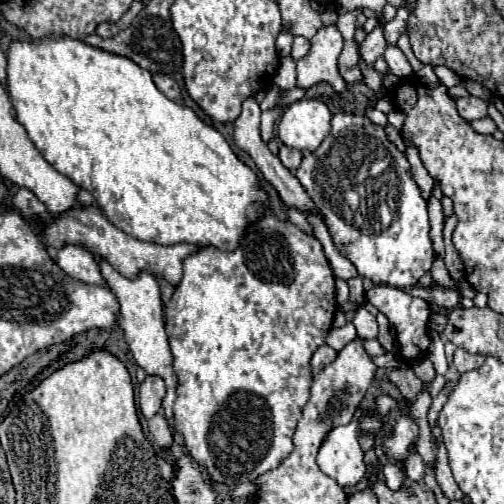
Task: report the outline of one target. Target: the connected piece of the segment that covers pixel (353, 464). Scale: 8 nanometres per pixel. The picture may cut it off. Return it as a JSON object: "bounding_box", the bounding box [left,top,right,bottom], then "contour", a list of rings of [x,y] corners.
{"bounding_box":[317,421,365,487],"contour":[[[357,421],[333,427],[317,453],[317,465],[341,487],[357,485],[365,475],[363,451],[357,441]]]}

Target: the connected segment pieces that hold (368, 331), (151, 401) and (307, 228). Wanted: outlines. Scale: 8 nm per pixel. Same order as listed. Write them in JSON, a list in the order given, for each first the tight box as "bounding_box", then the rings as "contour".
[{"bounding_box":[353,307,379,339],"contour":[[[365,307],[357,309],[357,313],[355,313],[355,317],[353,317],[353,325],[357,327],[357,335],[359,335],[361,339],[375,339],[377,333],[379,333],[375,315],[371,315]]]},{"bounding_box":[139,375,167,419],"contour":[[[147,375],[141,385],[139,385],[139,407],[141,413],[145,415],[145,419],[151,419],[159,409],[161,409],[161,401],[167,393],[165,381],[161,381],[161,377],[157,375]]]},{"bounding_box":[289,209,315,237],"contour":[[[289,209],[289,221],[297,227],[297,229],[301,229],[303,233],[309,233],[311,237],[315,237],[313,235],[313,227],[309,225],[309,221],[307,221],[307,217],[301,213],[301,211],[295,211],[295,209]]]}]

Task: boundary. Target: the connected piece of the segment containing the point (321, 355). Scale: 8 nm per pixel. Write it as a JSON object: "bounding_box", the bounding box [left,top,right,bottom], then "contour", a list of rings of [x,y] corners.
{"bounding_box":[311,345,337,375],"contour":[[[321,345],[321,347],[315,351],[313,361],[311,361],[311,371],[313,371],[313,375],[317,375],[323,367],[327,367],[329,363],[333,363],[335,357],[337,357],[337,351],[335,351],[333,347]]]}

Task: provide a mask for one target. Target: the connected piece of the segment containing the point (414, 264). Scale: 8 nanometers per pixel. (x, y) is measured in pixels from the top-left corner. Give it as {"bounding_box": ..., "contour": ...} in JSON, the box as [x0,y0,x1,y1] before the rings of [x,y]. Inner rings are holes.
{"bounding_box":[295,115,435,289],"contour":[[[333,115],[329,135],[315,151],[303,155],[303,161],[295,175],[315,201],[317,209],[323,213],[333,243],[337,245],[341,255],[357,267],[361,277],[369,279],[375,285],[387,283],[391,287],[407,289],[415,287],[417,281],[431,269],[435,253],[429,237],[431,225],[427,215],[427,201],[421,197],[421,189],[413,181],[411,165],[405,153],[401,153],[391,141],[387,141],[385,129],[381,125],[371,123],[365,115]],[[329,157],[337,157],[339,163],[331,167]],[[351,197],[357,197],[357,205],[351,205]]]}

